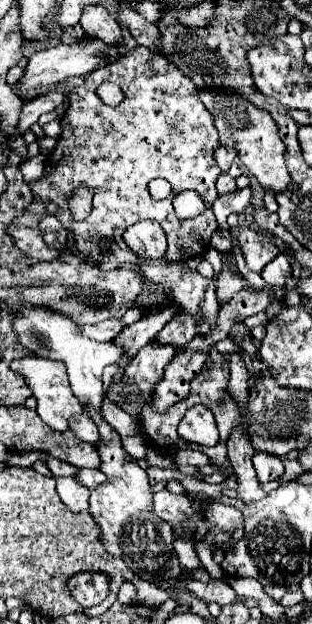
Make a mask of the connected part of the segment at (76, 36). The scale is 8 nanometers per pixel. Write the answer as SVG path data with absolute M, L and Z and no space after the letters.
M77 24L77 26L69 26L69 28L61 34L63 44L75 44L75 42L81 42L83 36L87 36L87 32L81 28L81 24Z

